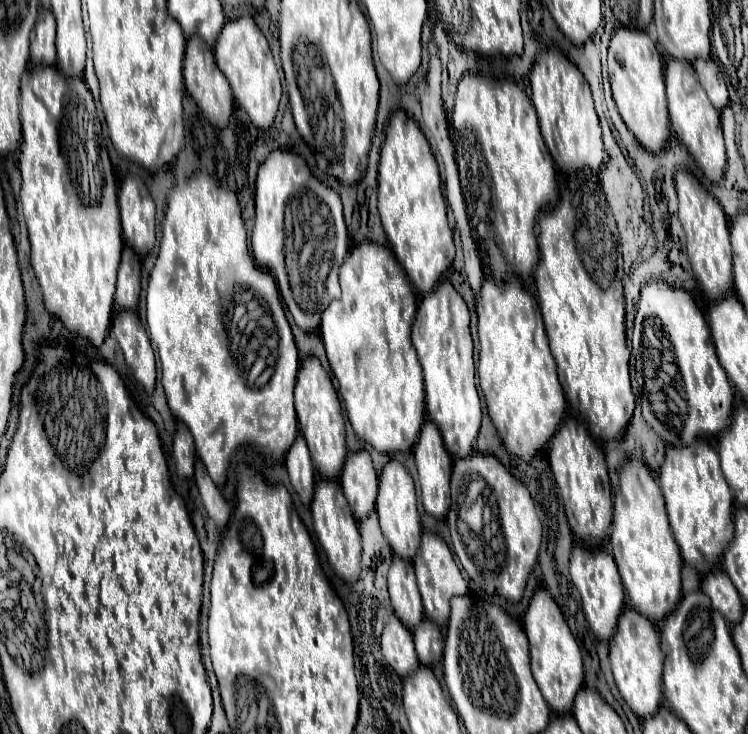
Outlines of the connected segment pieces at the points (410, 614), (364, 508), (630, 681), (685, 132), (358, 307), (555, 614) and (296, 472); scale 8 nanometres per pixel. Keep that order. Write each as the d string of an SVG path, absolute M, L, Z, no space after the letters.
M394 558L388 572L388 592L396 616L412 630L418 622L424 620L424 606L416 586L416 574L412 562Z
M358 450L348 454L346 464L342 468L340 484L354 516L358 520L366 518L374 508L378 494L378 474L372 466L368 450Z
M628 608L622 612L616 634L610 642L610 662L612 662L612 674L616 680L616 686L620 694L624 696L626 704L632 708L632 712L640 718L646 718L654 714L660 708L662 702L662 652L660 652L660 636L648 618L636 614L636 610Z
M666 58L664 62L664 76L666 76L666 96L668 96L668 110L670 110L670 124L678 136L678 140L690 150L696 164L710 180L720 180L726 168L726 152L724 152L724 138L720 126L718 110L708 102L704 88L696 78L696 70L690 62L680 62L678 58Z
M364 240L342 262L340 288L342 302L332 302L324 310L320 334L326 346L330 366L340 384L340 394L346 404L350 424L356 436L372 444L378 452L406 452L416 444L420 426L425 420L422 367L410 342L410 326L416 314L416 298L408 276L404 274L404 268L396 262L396 258L392 258L392 250L388 250L388 246L378 244L374 240Z
M538 588L530 600L530 606L524 616L524 630L530 640L530 666L534 680L538 688L542 690L548 706L558 712L566 714L572 710L572 702L576 692L582 686L584 680L584 668L582 668L582 656L580 648L558 608L552 594L546 588Z
M298 434L296 442L286 454L286 468L290 474L290 482L294 490L298 492L300 500L304 504L310 504L312 490L314 490L314 466L312 458L308 454L308 444L304 442L304 436Z

